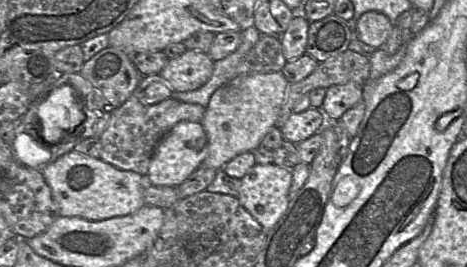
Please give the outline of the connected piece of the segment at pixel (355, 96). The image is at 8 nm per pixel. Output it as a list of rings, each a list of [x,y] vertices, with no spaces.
[[[354,82],[332,85],[326,89],[320,109],[329,122],[336,122],[340,120],[344,112],[362,101],[362,92],[363,86]]]

